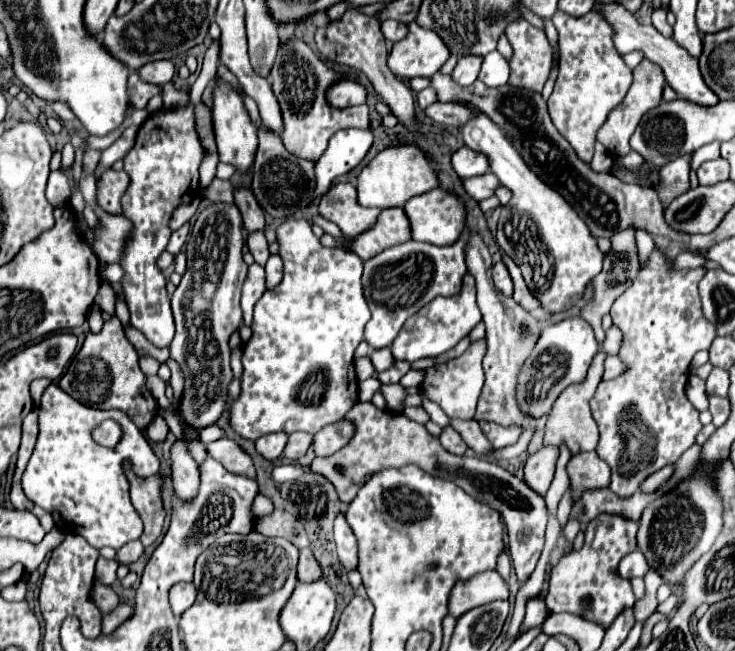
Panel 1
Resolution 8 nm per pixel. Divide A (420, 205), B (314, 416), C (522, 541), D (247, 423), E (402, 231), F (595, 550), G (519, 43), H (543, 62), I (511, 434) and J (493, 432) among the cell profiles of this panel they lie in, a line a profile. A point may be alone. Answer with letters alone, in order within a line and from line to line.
A
B D
C
E
F
G H
I J

